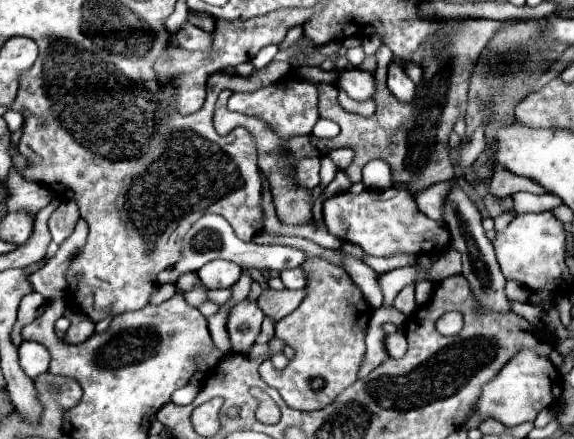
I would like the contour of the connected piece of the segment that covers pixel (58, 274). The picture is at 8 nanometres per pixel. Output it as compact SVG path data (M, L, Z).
M80 219L80 223L76 225L76 231L70 235L70 239L66 239L60 245L58 253L40 271L36 271L28 277L28 281L36 293L44 295L50 301L66 297L66 291L68 291L66 271L68 271L74 255L84 249L86 235L88 235L88 225Z

